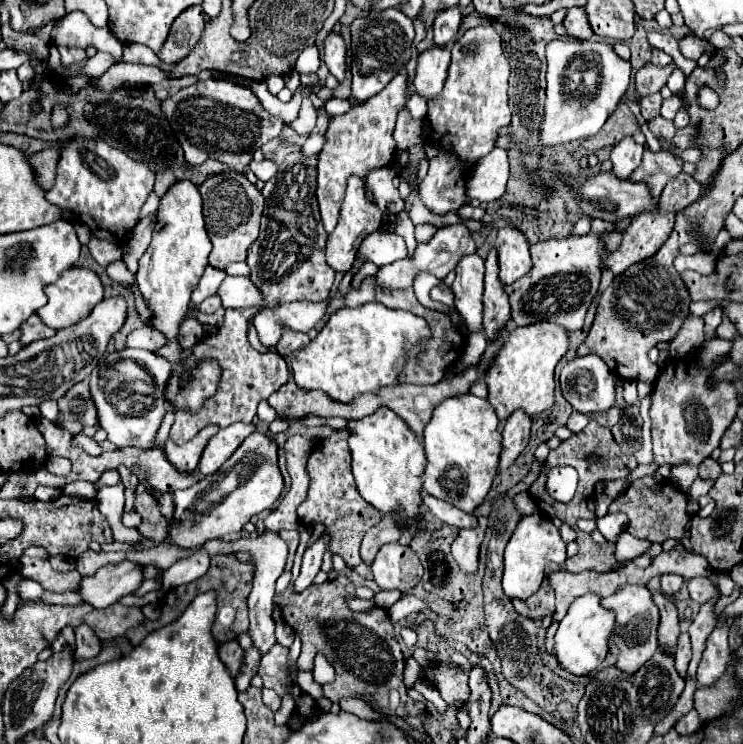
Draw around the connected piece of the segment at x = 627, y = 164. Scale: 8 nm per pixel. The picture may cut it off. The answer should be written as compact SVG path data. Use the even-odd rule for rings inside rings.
M623 138L619 144L613 146L611 150L611 162L613 162L613 174L619 178L619 180L627 180L633 170L641 164L641 158L643 158L643 150L645 146L641 144L635 144L633 138Z

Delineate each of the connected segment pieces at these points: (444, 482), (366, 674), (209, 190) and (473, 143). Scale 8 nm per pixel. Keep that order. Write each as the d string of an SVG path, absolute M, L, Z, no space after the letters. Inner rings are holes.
M473 394L443 400L425 428L427 470L423 472L423 488L459 510L469 514L485 502L499 468L501 432L493 406Z
M339 576L335 580L327 580L323 584L311 584L305 592L293 592L293 586L285 590L285 594L277 596L277 604L281 606L283 620L301 634L303 646L297 658L299 670L313 670L313 658L319 650L325 652L327 660L335 666L337 676L335 682L323 686L323 694L331 702L339 702L341 698L371 698L371 704L381 712L391 716L417 716L425 720L429 716L425 702L415 702L407 696L407 688L403 684L403 668L405 658L399 642L395 640L395 630L391 624L389 612L385 608L373 606L369 612L353 612L345 600L355 594L355 584L347 576ZM397 688L401 694L401 704L397 710L389 708L389 692Z
M227 170L219 176L209 176L209 180L199 186L199 192L203 196L203 216L207 234L213 242L209 264L225 268L231 262L245 260L249 246L259 236L259 220L265 206L265 200L261 200L261 190L251 184L245 174Z
M491 24L469 28L453 44L451 54L453 60L445 88L429 100L427 120L433 132L429 144L437 150L437 156L429 160L429 172L419 186L421 202L439 216L457 210L465 202L467 178L473 166L495 148L499 130L511 122L507 94L511 66L495 28Z

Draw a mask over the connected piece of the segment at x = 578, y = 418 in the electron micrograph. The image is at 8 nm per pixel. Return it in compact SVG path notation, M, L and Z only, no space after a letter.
M573 412L571 416L569 416L569 420L567 420L567 428L571 430L571 432L581 432L585 426L589 424L589 418L587 416L581 416L581 412Z

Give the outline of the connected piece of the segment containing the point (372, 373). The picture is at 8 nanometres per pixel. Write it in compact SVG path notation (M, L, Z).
M383 304L341 308L329 316L317 338L295 354L291 362L293 380L303 390L323 390L339 402L351 402L361 394L377 394L383 386L399 384L407 348L429 336L429 324L407 310L391 310Z

